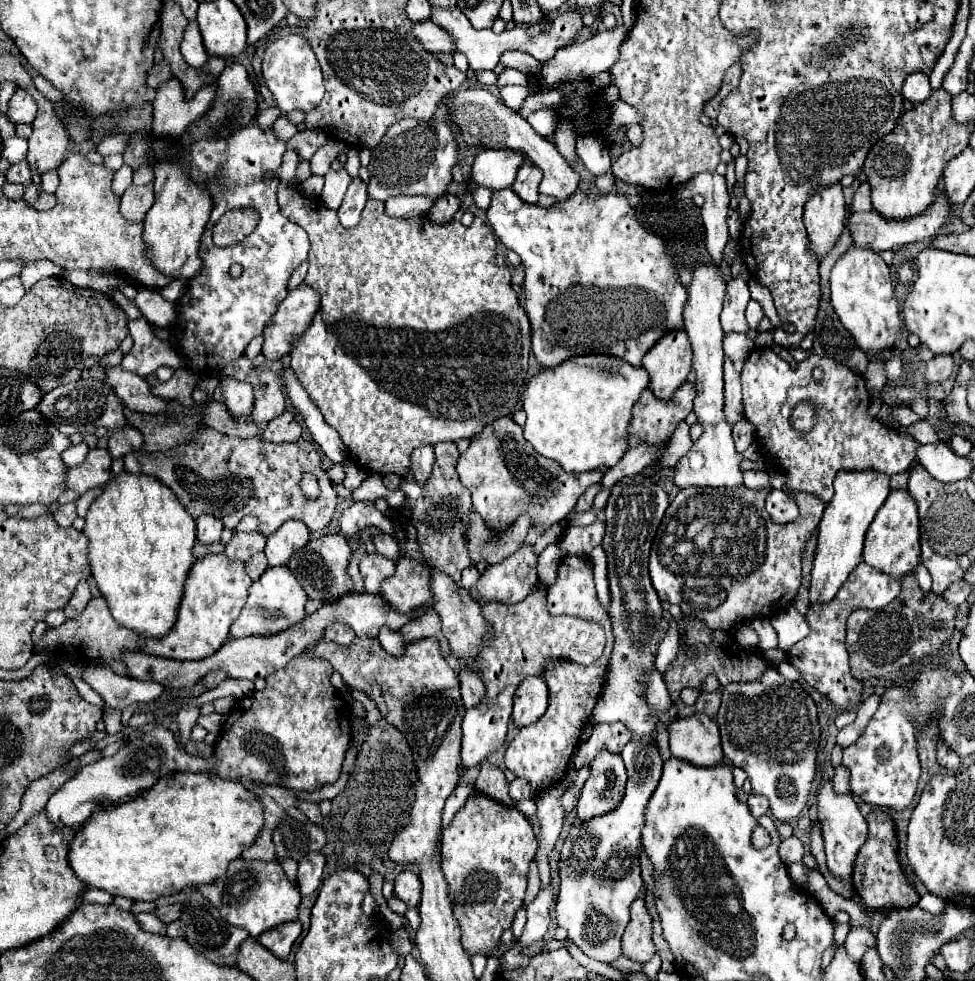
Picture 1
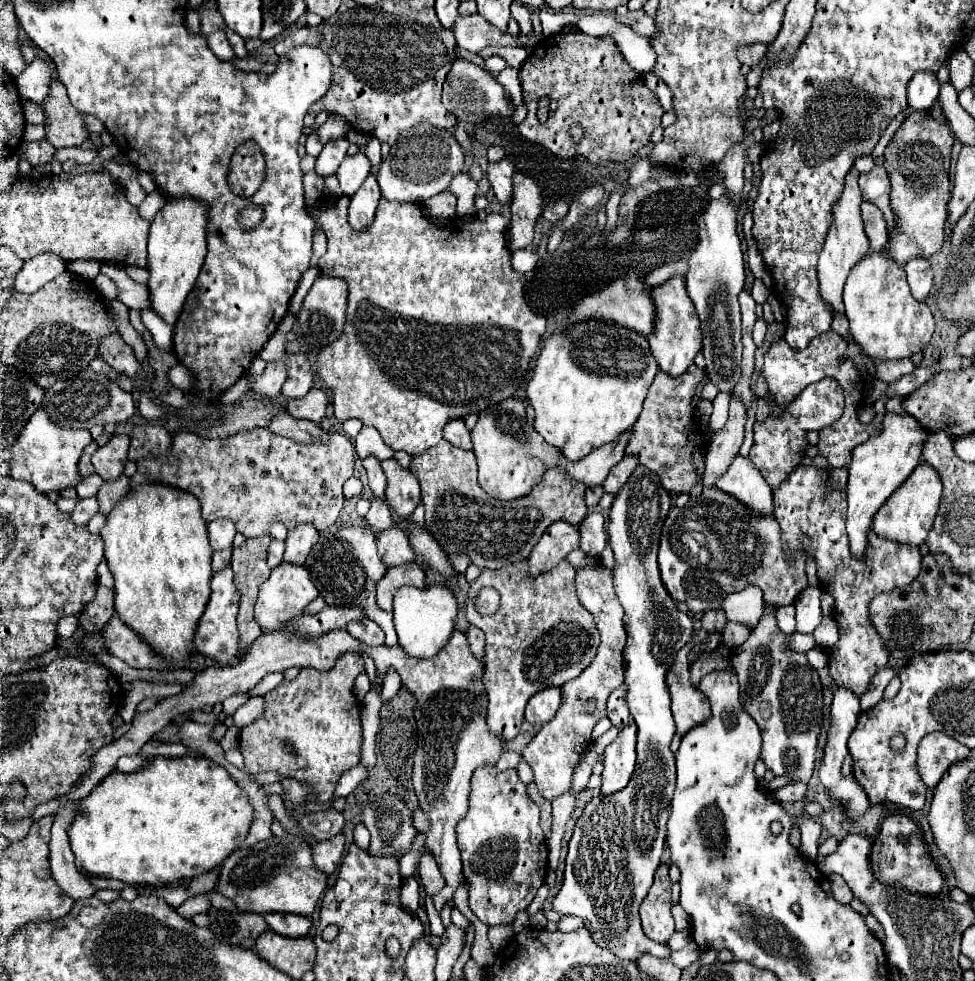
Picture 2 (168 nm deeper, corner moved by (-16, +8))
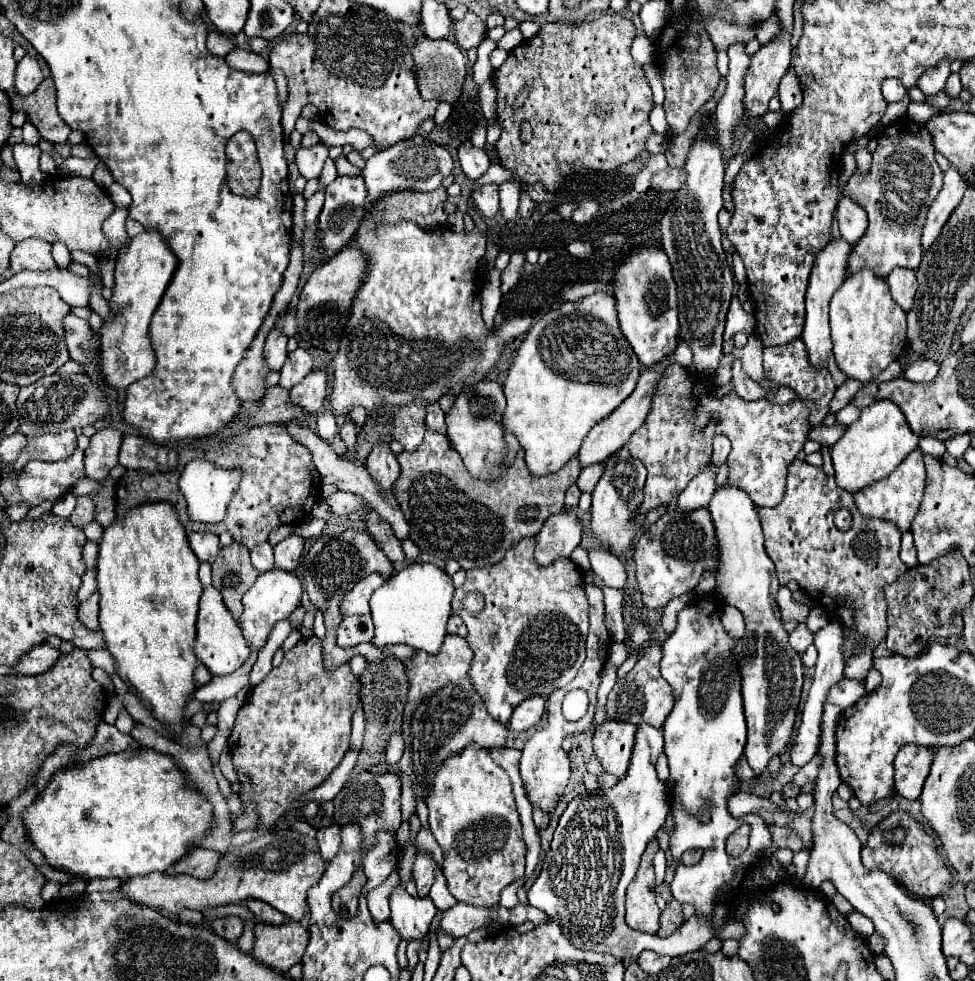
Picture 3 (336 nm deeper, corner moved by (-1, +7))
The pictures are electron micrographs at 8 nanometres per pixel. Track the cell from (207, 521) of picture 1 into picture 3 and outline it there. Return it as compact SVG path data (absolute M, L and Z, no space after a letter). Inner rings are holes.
M197 531L189 535L189 545L193 549L193 553L199 557L199 561L209 561L217 557L219 551L219 537L213 533L205 533L205 531Z

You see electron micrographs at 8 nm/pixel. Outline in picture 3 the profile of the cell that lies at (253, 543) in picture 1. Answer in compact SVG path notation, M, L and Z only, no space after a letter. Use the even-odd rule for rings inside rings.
M231 543L229 547L221 547L219 549L219 555L215 557L215 561L211 565L213 565L213 587L221 591L223 601L225 601L229 613L235 619L239 619L241 613L243 613L241 597L255 583L255 579L259 575L259 571L249 561L249 549L245 549L245 545L237 545L237 543Z

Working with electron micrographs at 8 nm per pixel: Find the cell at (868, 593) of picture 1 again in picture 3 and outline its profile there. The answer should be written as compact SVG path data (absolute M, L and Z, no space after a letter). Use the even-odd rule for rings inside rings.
M799 459L789 465L783 501L775 507L759 507L759 517L765 549L775 563L779 583L787 585L787 581L797 581L809 599L817 603L817 607L823 607L831 621L843 627L843 659L853 657L859 643L875 651L887 633L881 587L893 583L907 571L907 565L899 559L899 529L891 521L859 515L853 495L837 487L835 479L827 477L823 469ZM841 509L847 509L853 519L847 531L837 529L833 523L835 513ZM837 597L841 601L839 609Z

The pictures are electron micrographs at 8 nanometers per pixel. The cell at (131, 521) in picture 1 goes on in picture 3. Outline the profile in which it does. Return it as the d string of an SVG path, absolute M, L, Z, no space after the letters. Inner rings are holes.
M167 501L145 503L129 509L123 519L115 519L109 527L105 527L99 541L99 557L95 569L101 593L99 627L109 645L109 653L117 661L119 677L155 715L155 719L171 725L175 731L181 731L181 727L187 723L183 719L185 703L193 697L193 691L197 687L193 671L199 661L193 655L193 641L197 605L203 587L197 577L197 555L189 549L185 527L181 525L181 521L177 521L177 511L173 509L173 505L169 505Z

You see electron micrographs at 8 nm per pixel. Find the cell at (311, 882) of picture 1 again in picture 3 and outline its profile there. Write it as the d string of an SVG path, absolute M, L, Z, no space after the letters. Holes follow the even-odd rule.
M331 825L331 827L321 827L317 829L317 843L319 843L319 851L323 861L331 861L339 849L341 843L341 835L339 835L339 825Z

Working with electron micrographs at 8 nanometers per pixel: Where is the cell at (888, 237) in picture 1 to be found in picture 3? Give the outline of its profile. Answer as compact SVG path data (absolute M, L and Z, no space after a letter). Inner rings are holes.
M843 197L839 201L839 207L837 207L837 221L839 221L839 231L841 231L841 237L855 245L863 235L865 235L865 229L867 229L867 213L861 209L861 205L857 205L853 199L849 197Z

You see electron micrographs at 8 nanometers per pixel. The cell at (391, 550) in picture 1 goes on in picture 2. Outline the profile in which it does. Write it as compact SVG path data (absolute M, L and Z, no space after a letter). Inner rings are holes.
M374 498L370 502L370 510L366 514L366 520L378 532L382 532L384 528L392 528L392 524L394 524L392 514L390 514L390 508L388 508L386 500L382 500L382 498Z

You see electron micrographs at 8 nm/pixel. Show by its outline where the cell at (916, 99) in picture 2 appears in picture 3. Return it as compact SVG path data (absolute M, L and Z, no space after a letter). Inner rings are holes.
M885 79L883 81L883 97L891 103L891 101L901 101L907 95L907 87L899 81L899 79Z

